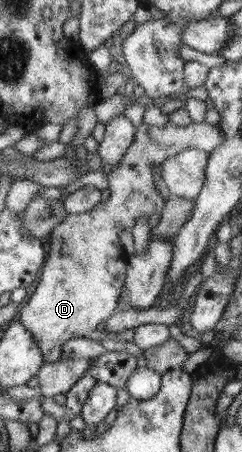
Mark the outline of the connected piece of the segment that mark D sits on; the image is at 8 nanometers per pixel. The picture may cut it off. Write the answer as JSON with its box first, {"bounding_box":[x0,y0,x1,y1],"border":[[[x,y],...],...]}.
{"bounding_box":[17,122,224,363],"border":[[[143,122],[137,127],[132,144],[128,150],[125,150],[124,156],[121,158],[122,162],[118,164],[116,170],[105,174],[113,201],[100,203],[94,207],[94,210],[79,215],[68,214],[66,219],[52,230],[50,235],[52,250],[48,252],[48,258],[45,258],[41,268],[42,274],[36,280],[38,284],[36,284],[28,304],[24,308],[20,308],[17,314],[17,320],[36,339],[44,363],[62,360],[61,346],[71,338],[99,341],[104,336],[102,331],[98,331],[98,324],[108,321],[117,311],[125,283],[124,277],[127,273],[126,263],[130,258],[120,246],[118,235],[120,235],[120,231],[132,230],[138,216],[158,214],[163,211],[165,206],[165,201],[154,185],[154,169],[161,167],[169,158],[190,147],[203,150],[209,156],[214,148],[220,146],[221,142],[224,142],[223,132],[217,128],[217,125],[210,123],[192,122],[183,127],[168,123],[163,127],[157,127]]]}

